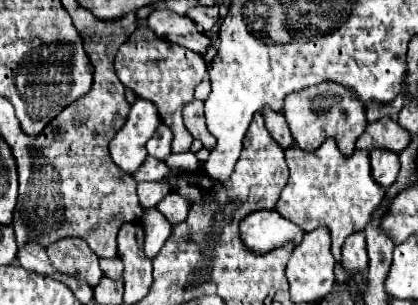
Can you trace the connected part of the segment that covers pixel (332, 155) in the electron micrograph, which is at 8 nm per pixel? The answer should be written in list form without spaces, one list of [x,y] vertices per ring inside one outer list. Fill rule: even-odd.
[[[327,139],[315,151],[303,151],[293,145],[285,149],[285,159],[289,165],[289,183],[285,185],[275,209],[303,231],[313,231],[319,225],[329,227],[333,239],[331,251],[339,261],[343,241],[351,233],[363,231],[375,209],[379,209],[385,199],[385,189],[371,177],[369,153],[355,149],[351,155],[343,155],[339,153],[335,139]]]

